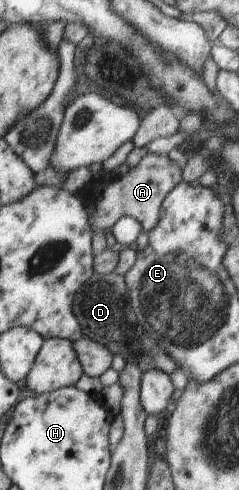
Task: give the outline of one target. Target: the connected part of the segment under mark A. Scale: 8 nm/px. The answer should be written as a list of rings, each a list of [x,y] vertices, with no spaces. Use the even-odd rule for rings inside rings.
[[[149,152],[124,176],[96,182],[96,186],[101,186],[100,191],[97,191],[96,186],[92,186],[86,196],[82,197],[87,198],[88,204],[95,207],[86,208],[86,212],[90,212],[90,224],[94,224],[94,233],[100,231],[106,234],[114,222],[118,222],[122,216],[132,217],[140,224],[142,232],[150,232],[160,220],[160,208],[166,196],[182,182],[182,168],[178,168],[167,155]],[[96,212],[102,212],[102,214],[96,214]]]

